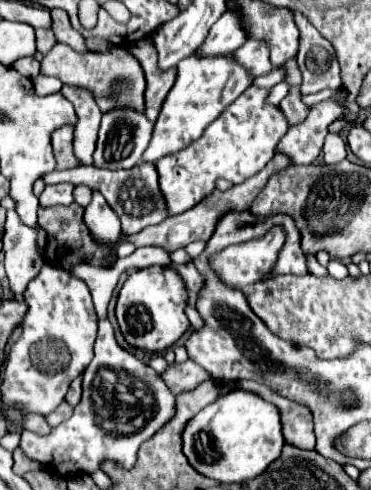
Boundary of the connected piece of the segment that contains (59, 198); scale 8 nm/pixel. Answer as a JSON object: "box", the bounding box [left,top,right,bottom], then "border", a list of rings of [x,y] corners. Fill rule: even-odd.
{"box":[40,184,74,206],"border":[[[48,184],[44,188],[44,192],[40,194],[40,204],[42,206],[56,206],[56,204],[72,204],[74,198],[72,198],[72,184]]]}

